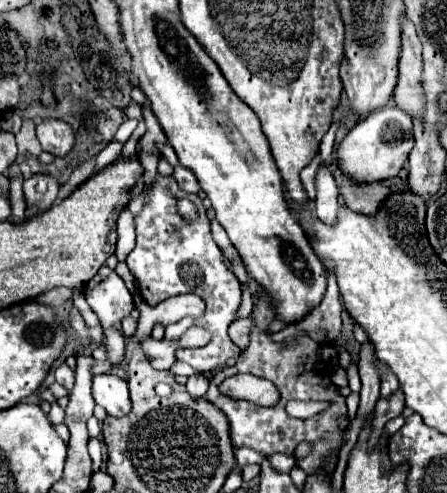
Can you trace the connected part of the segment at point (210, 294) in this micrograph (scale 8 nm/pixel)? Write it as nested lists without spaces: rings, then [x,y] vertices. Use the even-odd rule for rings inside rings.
[[[158,176],[156,184],[148,192],[148,202],[142,210],[142,216],[136,218],[136,248],[130,252],[126,264],[138,280],[140,294],[152,306],[158,302],[176,296],[180,292],[194,292],[206,302],[206,312],[200,318],[184,318],[176,324],[166,326],[166,340],[178,340],[186,328],[202,326],[212,332],[212,342],[198,350],[180,350],[176,352],[178,360],[188,362],[198,372],[210,372],[232,356],[240,354],[240,348],[230,340],[228,328],[238,318],[238,308],[242,300],[240,282],[228,270],[220,248],[212,240],[210,220],[206,216],[206,208],[196,194],[186,194],[178,188],[174,178]],[[188,198],[198,212],[194,222],[186,222],[178,212],[178,200]],[[170,276],[170,280],[166,280]]]

